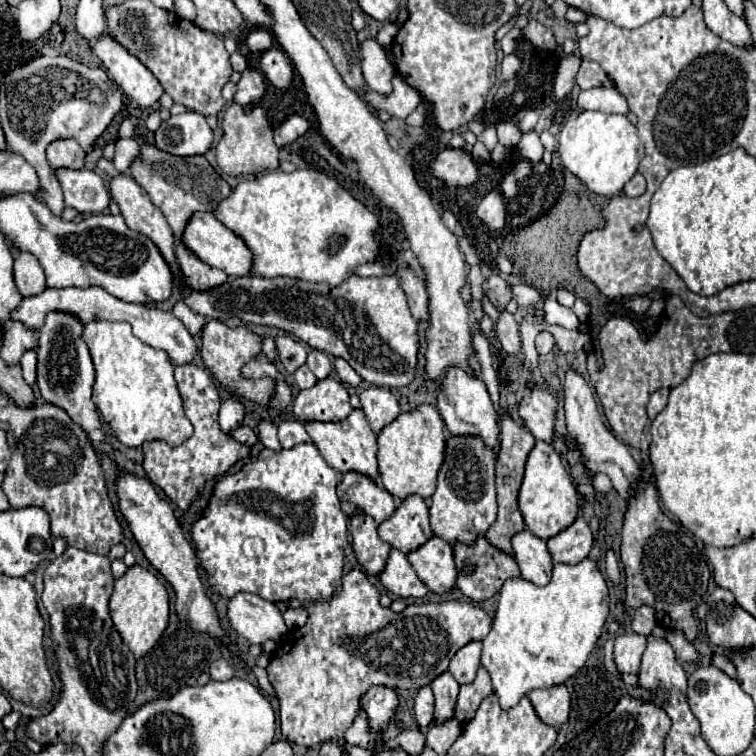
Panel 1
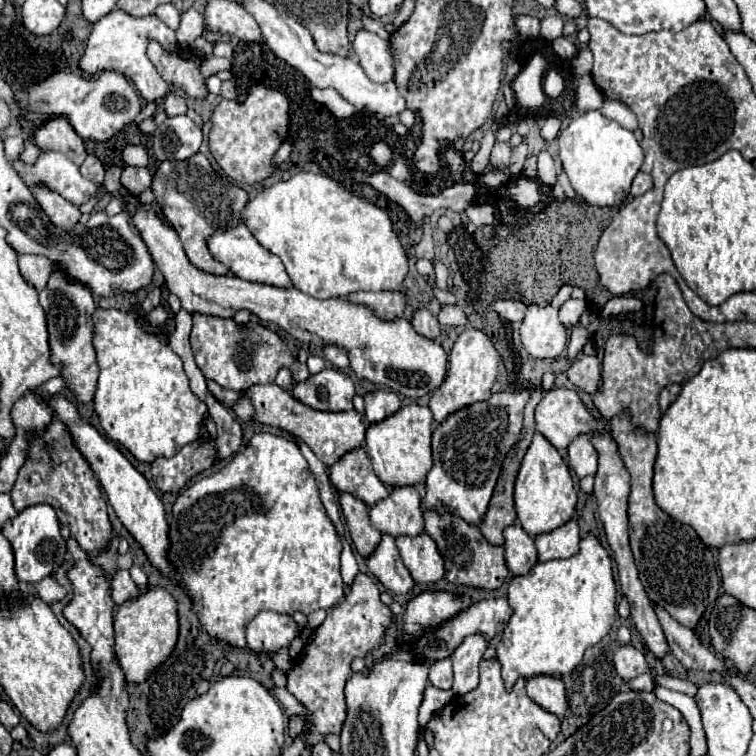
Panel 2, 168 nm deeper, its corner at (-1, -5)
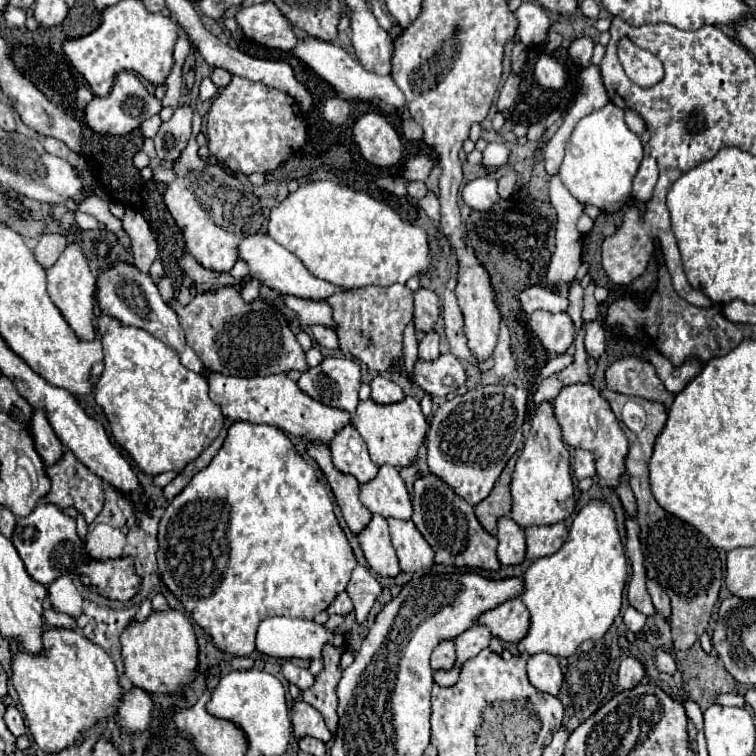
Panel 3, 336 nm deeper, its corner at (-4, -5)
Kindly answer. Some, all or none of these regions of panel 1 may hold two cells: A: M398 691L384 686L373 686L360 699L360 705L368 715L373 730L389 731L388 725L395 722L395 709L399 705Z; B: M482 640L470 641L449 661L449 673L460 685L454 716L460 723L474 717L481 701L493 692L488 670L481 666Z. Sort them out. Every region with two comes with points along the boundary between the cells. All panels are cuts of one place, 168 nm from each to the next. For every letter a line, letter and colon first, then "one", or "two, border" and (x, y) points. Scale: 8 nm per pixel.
A: one
B: two, border (481, 666), (470, 682), (460, 686)

